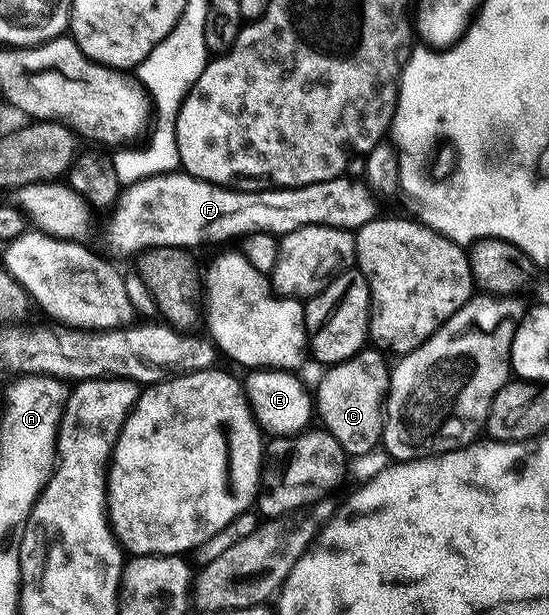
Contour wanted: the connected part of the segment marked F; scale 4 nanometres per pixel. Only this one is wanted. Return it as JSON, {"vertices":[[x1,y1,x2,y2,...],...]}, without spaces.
{"vertices":[[182,172,158,174,122,187,110,211,107,242,117,253,135,256,144,250,152,250,154,246,196,248,202,242,227,242,230,238,239,240,257,232,282,236,306,226,332,226,354,232,376,217,377,210,371,197,373,194,367,182,358,177,340,176,333,180,321,180,317,184,280,186,270,190,232,190]]}

